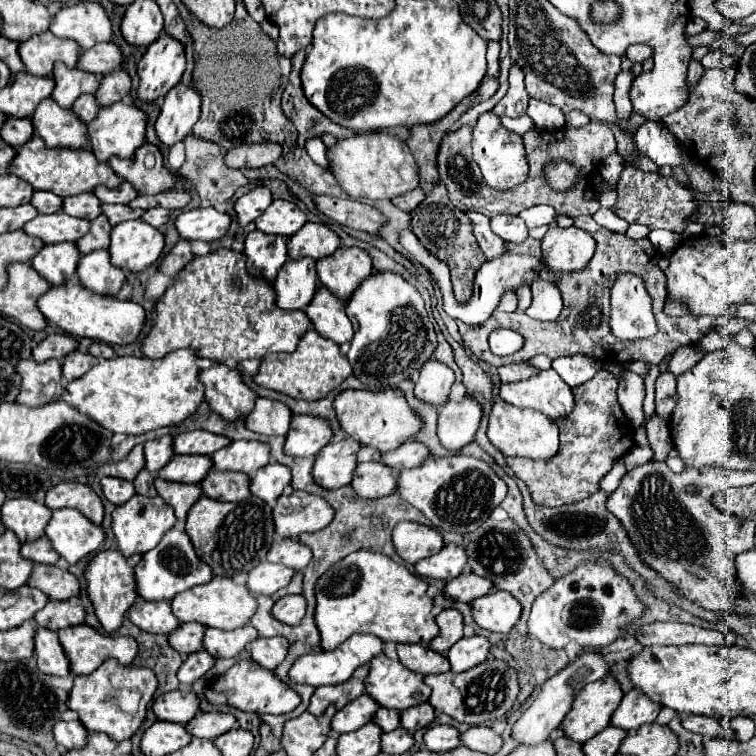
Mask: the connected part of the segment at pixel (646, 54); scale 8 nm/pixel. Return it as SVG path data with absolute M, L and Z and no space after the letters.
M633 44L633 46L629 46L627 48L627 52L625 52L625 56L631 60L631 62L643 62L643 60L647 60L647 58L651 58L651 54L653 54L653 50L649 48L649 46L645 46L645 44Z

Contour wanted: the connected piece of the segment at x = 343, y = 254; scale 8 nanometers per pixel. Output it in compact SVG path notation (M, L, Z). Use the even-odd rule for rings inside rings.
M339 246L333 256L317 260L319 282L329 288L335 296L347 300L353 290L373 272L373 262L369 254L361 248Z

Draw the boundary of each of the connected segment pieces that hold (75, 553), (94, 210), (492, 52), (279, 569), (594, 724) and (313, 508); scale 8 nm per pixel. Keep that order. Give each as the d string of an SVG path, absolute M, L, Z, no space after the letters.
M75 508L53 510L45 534L69 564L77 564L83 556L97 552L105 544L103 526L91 524L91 520Z
M93 192L77 194L63 200L63 212L69 216L85 218L85 220L95 220L101 214L101 202Z
M491 40L487 50L487 76L499 76L499 42Z
M261 562L249 572L247 588L253 594L275 594L277 590L285 588L291 582L293 574L295 574L293 568L285 568L273 562Z
M605 676L603 680L587 684L573 700L573 710L563 720L563 732L571 740L587 742L603 728L609 726L623 692L615 676Z
M305 490L281 494L273 508L275 532L283 538L297 538L305 532L317 532L331 524L335 512L321 496Z

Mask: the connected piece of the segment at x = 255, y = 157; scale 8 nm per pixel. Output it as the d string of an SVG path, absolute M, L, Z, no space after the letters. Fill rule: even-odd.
M257 142L257 144L243 144L231 148L225 156L225 164L231 168L259 168L273 164L281 156L281 146L273 142Z

